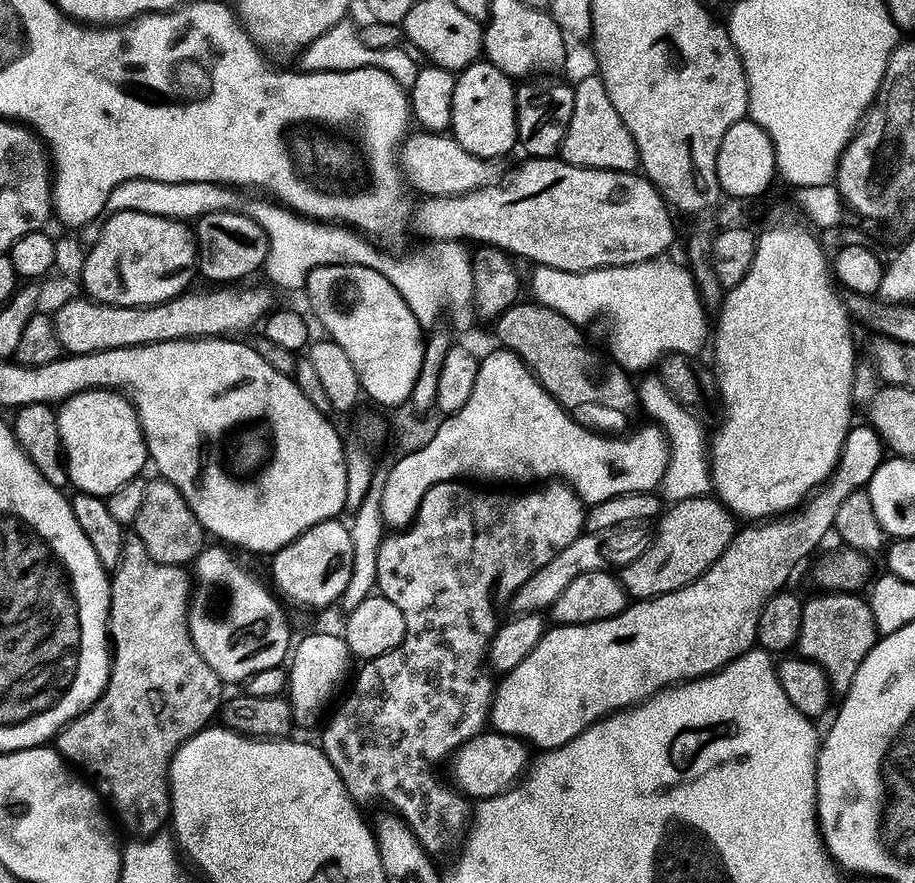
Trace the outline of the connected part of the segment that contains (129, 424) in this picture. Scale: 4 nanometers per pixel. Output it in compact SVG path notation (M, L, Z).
M92 388L89 392L79 392L71 396L69 400L63 401L63 403L59 405L56 417L58 418L58 430L60 431L60 447L68 469L68 479L71 487L75 489L76 492L85 492L86 494L94 494L95 496L107 498L114 490L118 490L123 484L130 482L133 478L141 475L141 473L145 471L143 469L144 464L147 465L149 463L148 447L144 441L144 431L140 428L140 420L136 416L136 409L132 407L127 396L106 388Z

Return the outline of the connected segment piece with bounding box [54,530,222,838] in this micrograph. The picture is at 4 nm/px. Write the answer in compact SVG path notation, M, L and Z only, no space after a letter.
M135 531L124 533L122 558L118 566L111 569L108 593L108 681L100 697L56 733L54 747L69 765L75 766L91 781L114 816L116 811L115 819L120 819L133 832L133 837L147 838L157 835L163 829L160 827L169 823L172 795L168 792L168 768L172 765L172 756L191 736L217 719L222 703L222 681L210 666L206 666L190 638L189 573L181 565L163 564L150 558L146 546L142 546L142 538L138 538Z

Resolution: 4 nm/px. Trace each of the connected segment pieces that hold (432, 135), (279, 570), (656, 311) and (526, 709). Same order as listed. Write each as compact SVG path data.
M413 131L400 146L398 163L405 181L415 191L417 188L424 192L420 194L425 197L462 196L467 192L485 188L498 176L497 165L493 161L470 154L470 150L463 148L455 136L443 132Z
M343 519L323 520L298 534L294 542L271 553L272 580L281 597L293 600L300 608L328 608L337 603L346 590L354 562L352 530Z
M669 255L656 256L652 260L638 264L627 264L624 267L604 267L594 271L572 272L554 270L553 267L538 266L533 269L532 292L537 303L547 308L556 309L566 318L570 318L581 326L598 317L606 316L610 322L609 357L612 362L629 374L638 374L651 369L662 356L669 353L683 354L693 357L698 353L706 334L710 332L710 324L706 322L704 303L700 298L696 280L689 267L684 267L670 259Z
M870 423L859 424L849 428L836 469L807 497L799 511L744 526L748 528L741 527L733 536L730 546L726 546L720 557L694 582L670 594L629 603L622 614L614 618L589 624L558 624L549 627L538 646L534 646L534 650L530 650L530 654L526 654L526 658L514 666L514 670L499 677L492 698L491 727L507 736L516 736L536 750L557 748L578 738L582 730L612 712L634 708L663 688L697 680L699 676L709 676L711 672L717 672L734 658L750 651L756 644L762 606L766 606L770 597L787 585L784 583L792 568L798 567L804 559L807 561L817 551L815 548L828 534L830 536L838 506L842 505L849 494L863 489L870 478L874 478L874 470L878 470L878 466L886 459L886 447L879 434Z

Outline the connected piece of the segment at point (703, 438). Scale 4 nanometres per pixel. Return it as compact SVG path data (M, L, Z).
M654 372L645 373L637 383L637 403L642 412L646 412L648 418L658 425L664 432L668 440L668 462L667 468L663 472L663 478L660 480L659 493L661 497L670 504L678 501L689 500L690 497L700 497L707 495L711 491L711 463L708 447L708 432L704 430L701 422L694 416L691 409L678 404L677 400L664 386L661 378Z

